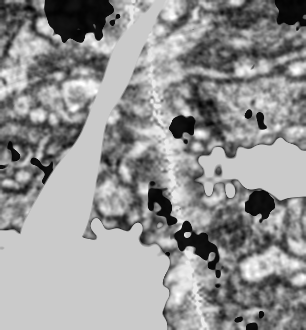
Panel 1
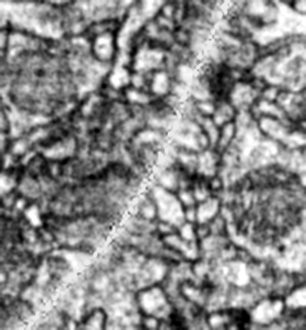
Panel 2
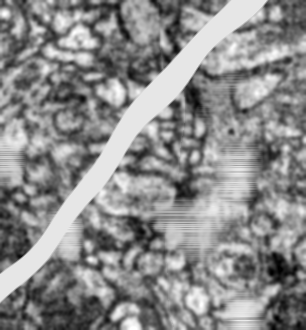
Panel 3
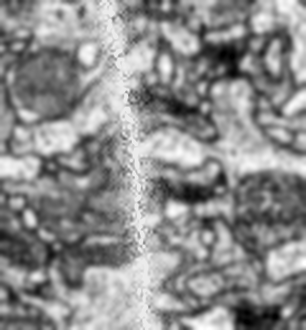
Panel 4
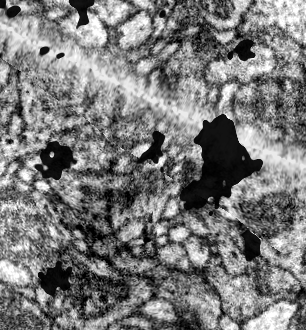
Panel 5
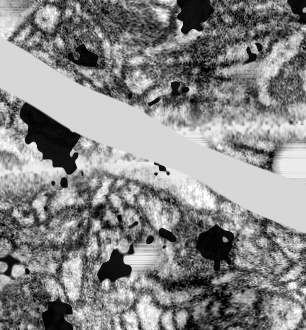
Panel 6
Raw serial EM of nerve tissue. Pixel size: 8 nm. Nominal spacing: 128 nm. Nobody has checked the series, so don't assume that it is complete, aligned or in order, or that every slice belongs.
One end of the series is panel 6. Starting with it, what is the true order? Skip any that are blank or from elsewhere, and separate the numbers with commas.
6, 1, 3, 5, 2, 4

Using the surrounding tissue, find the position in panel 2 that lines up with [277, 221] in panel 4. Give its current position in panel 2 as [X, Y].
[271, 218]

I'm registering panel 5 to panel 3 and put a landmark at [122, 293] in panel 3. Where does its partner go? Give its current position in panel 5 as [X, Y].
[122, 294]

